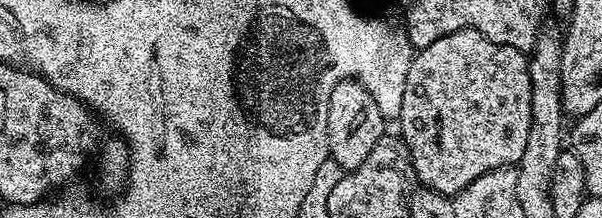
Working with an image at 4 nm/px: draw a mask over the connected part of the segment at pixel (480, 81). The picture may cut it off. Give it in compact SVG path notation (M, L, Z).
M461 29L452 35L444 35L444 39L436 39L436 43L428 43L428 47L417 50L411 56L404 83L404 103L397 106L396 113L398 113L399 123L402 124L400 130L402 142L408 147L412 167L422 183L432 191L447 195L464 191L468 183L472 183L488 171L517 166L518 160L524 155L524 147L528 147L528 129L532 127L532 83L528 79L527 54L516 47L492 43L492 39L480 35L474 29Z

